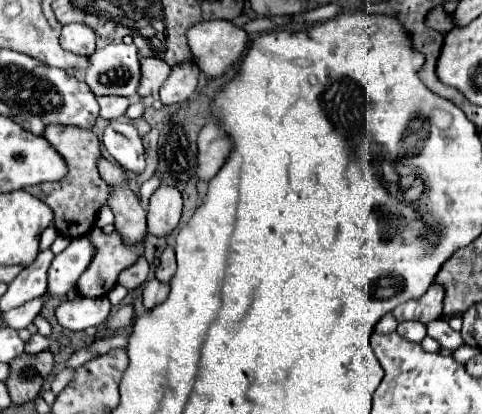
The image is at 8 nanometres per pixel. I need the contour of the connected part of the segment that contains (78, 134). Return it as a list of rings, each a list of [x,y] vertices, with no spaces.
[[[47,127],[43,137],[65,159],[67,177],[61,179],[59,183],[33,185],[33,187],[25,187],[23,191],[35,195],[37,199],[41,199],[43,203],[47,203],[53,209],[53,213],[55,213],[53,225],[59,231],[59,235],[69,237],[69,239],[83,237],[95,227],[97,211],[107,203],[107,199],[111,195],[111,187],[107,187],[107,183],[103,181],[103,177],[99,175],[99,169],[97,169],[97,161],[99,161],[99,157],[103,157],[99,139],[93,131],[83,131],[79,127]]]

